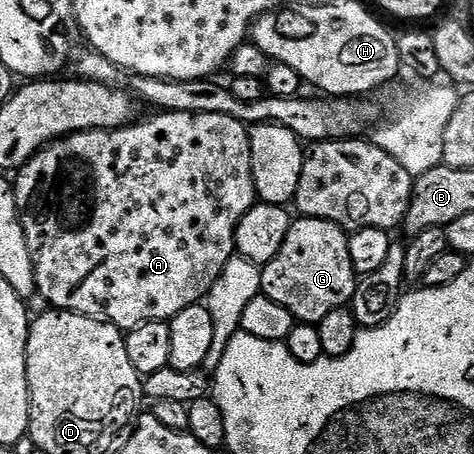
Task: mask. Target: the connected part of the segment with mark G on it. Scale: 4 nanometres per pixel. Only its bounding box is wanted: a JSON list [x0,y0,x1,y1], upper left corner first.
[260,217,359,324]

